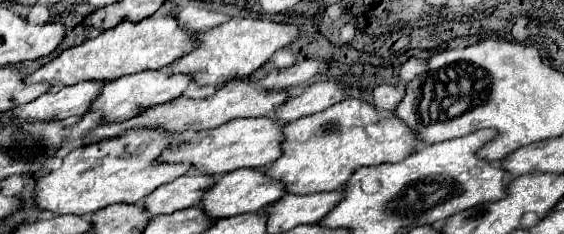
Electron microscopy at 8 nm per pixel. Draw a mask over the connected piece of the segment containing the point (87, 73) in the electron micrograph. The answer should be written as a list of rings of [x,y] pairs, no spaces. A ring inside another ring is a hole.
[[[151,16],[141,22],[123,22],[111,30],[101,32],[93,40],[85,40],[61,52],[57,58],[25,76],[25,82],[47,82],[51,86],[73,86],[85,80],[117,80],[125,74],[137,74],[141,70],[157,70],[175,62],[185,52],[191,52],[195,34],[189,34],[177,26],[173,16]]]

